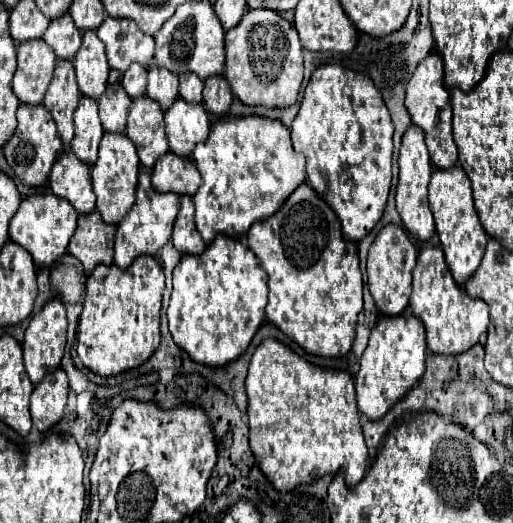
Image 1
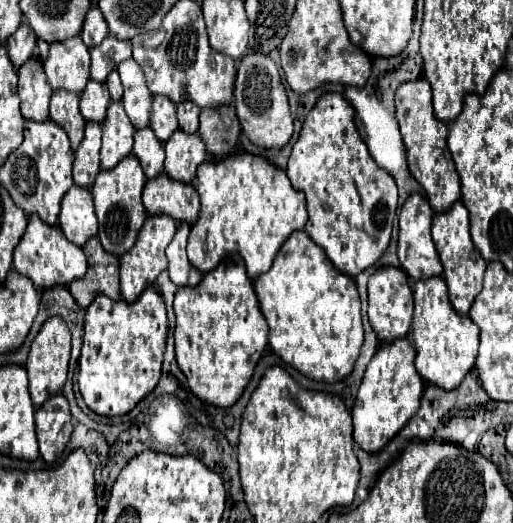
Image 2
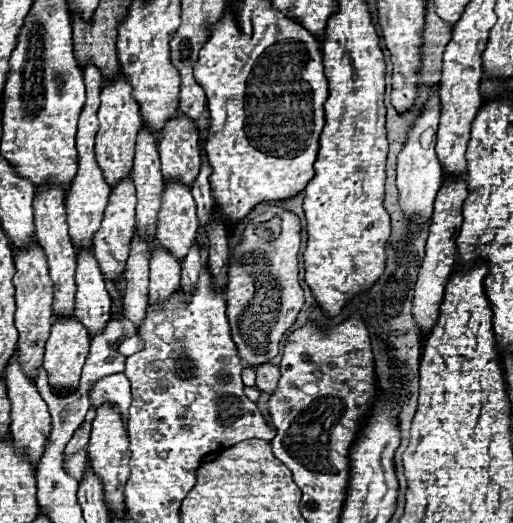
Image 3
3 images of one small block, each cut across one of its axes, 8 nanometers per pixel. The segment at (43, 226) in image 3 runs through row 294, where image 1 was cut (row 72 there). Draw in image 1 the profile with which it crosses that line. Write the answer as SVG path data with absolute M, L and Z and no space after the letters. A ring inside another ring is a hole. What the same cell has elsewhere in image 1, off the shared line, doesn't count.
M70 60L56 62L54 78L48 86L44 106L52 114L58 134L64 142L64 146L70 146L70 140L74 136L74 110L80 102L80 90L76 86L76 72Z

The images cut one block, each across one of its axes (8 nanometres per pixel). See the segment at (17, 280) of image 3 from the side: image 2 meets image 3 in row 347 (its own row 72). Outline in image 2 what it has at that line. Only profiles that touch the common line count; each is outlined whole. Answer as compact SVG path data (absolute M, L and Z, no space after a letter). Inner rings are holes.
M30 58L18 68L18 96L22 100L20 110L24 118L42 122L48 118L48 104L52 88L46 80L44 66L38 58Z

